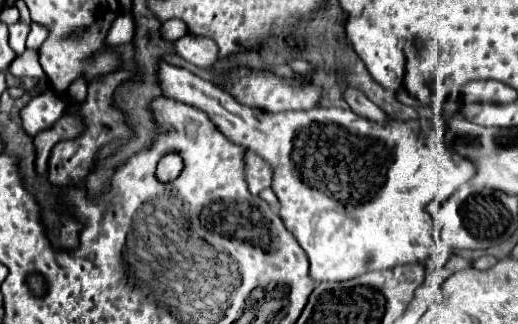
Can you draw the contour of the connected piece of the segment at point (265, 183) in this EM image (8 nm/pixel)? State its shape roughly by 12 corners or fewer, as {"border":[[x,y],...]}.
{"border":[[252,150],[246,154],[246,182],[252,194],[270,188],[270,166]]}

